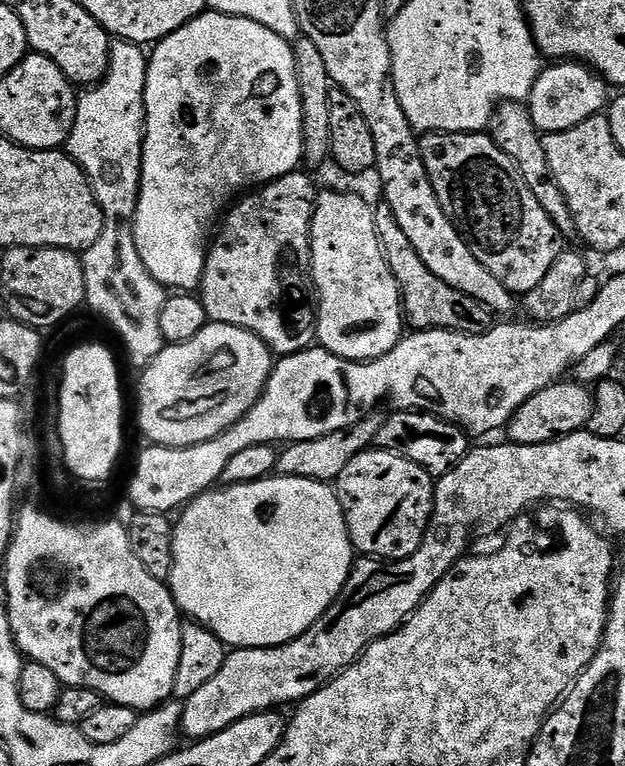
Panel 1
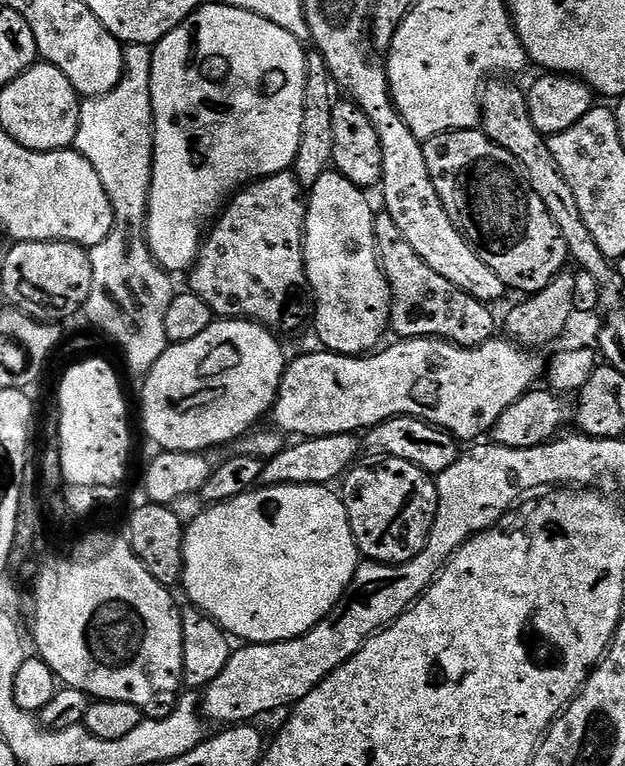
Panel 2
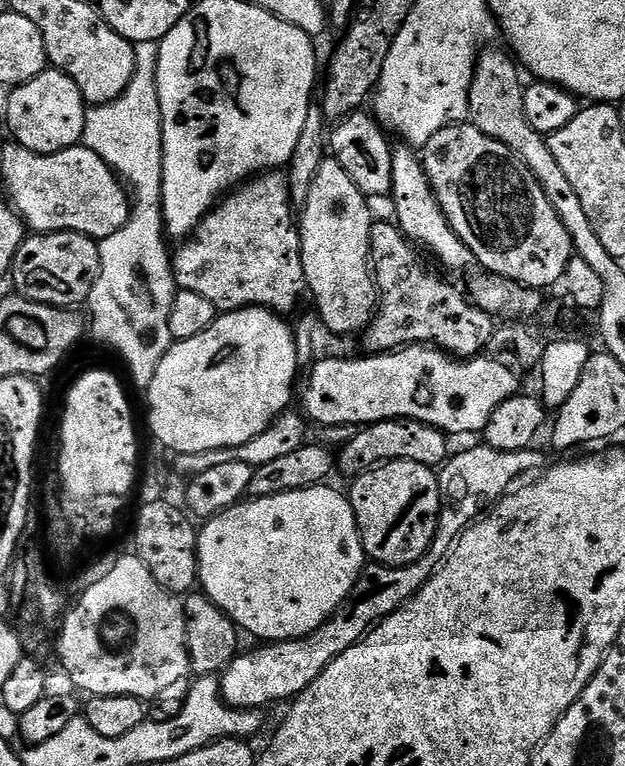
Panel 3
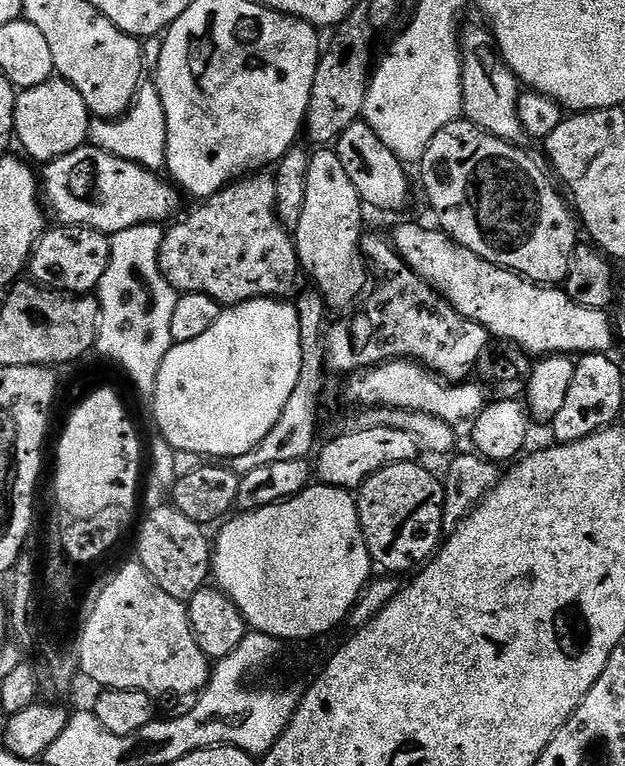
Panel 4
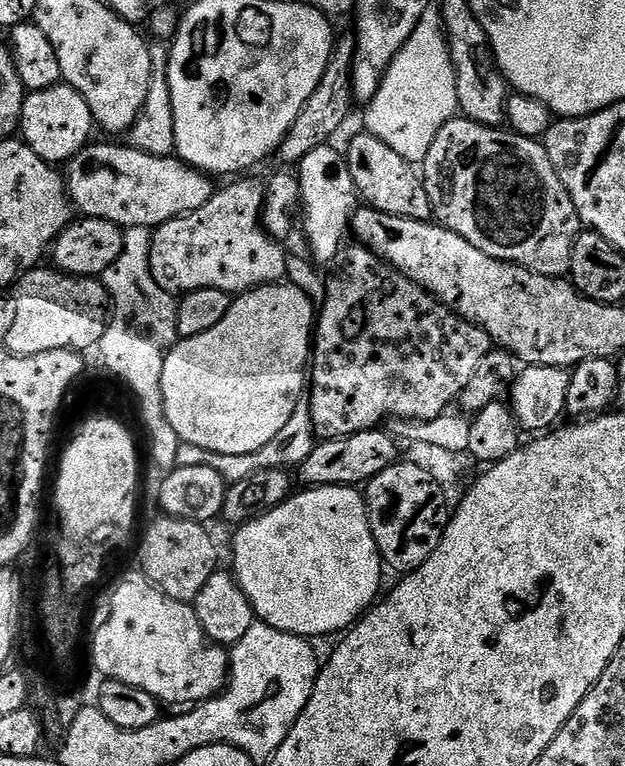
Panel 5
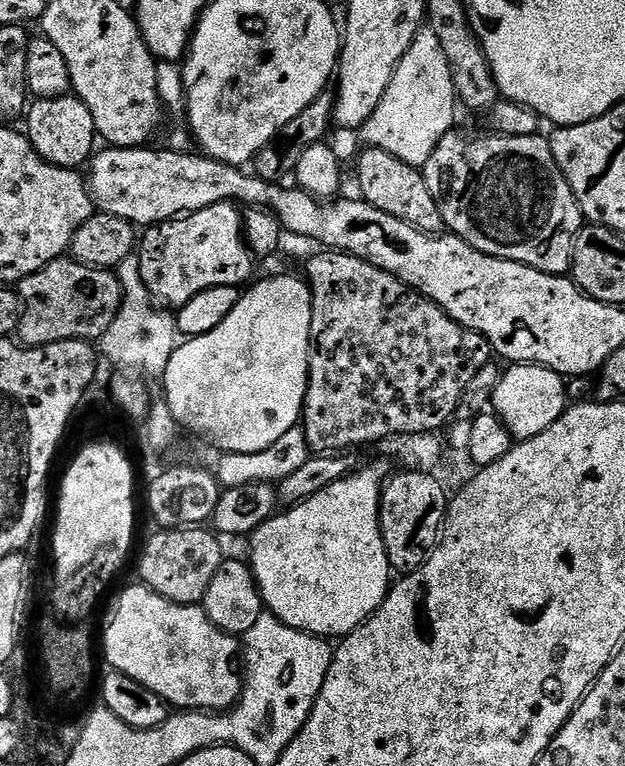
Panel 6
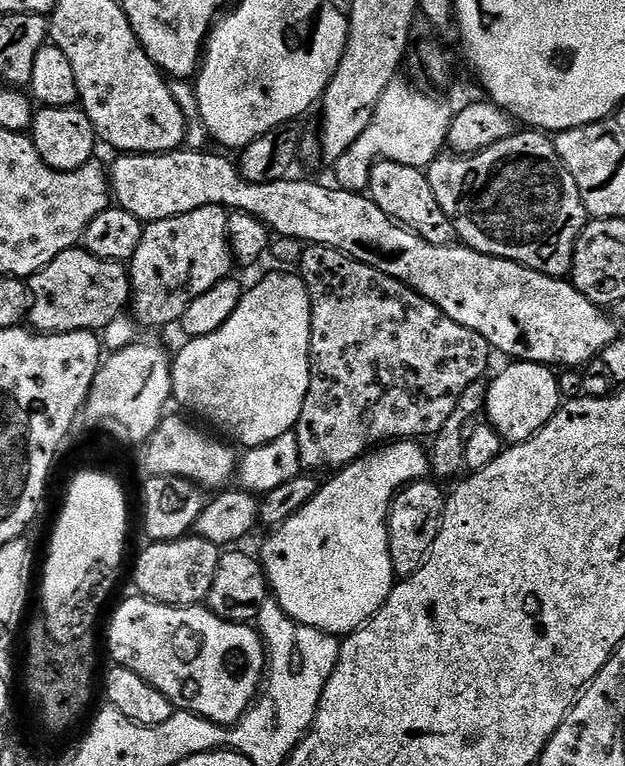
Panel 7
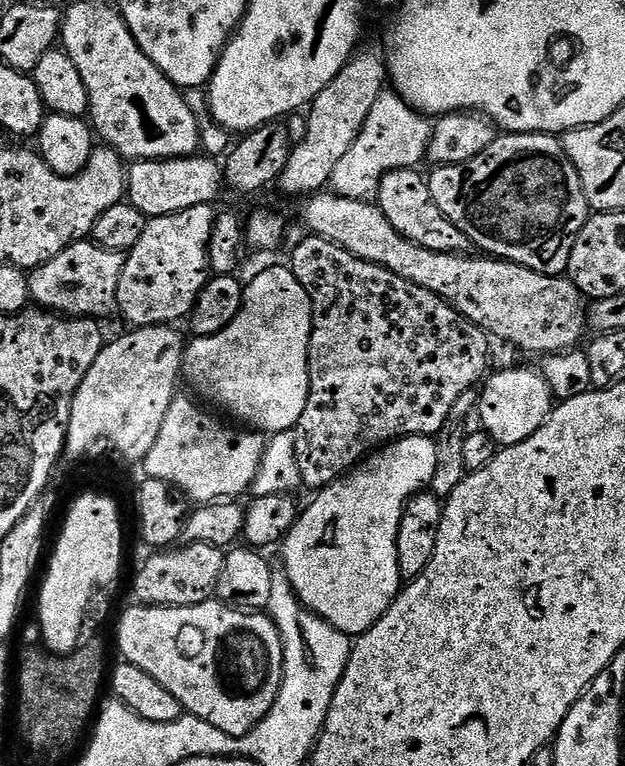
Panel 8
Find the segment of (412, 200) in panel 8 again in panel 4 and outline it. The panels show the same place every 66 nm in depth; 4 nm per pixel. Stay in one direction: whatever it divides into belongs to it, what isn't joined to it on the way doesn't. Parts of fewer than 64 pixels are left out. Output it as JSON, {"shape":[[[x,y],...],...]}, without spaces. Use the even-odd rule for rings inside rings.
{"shape":[[[357,122],[349,126],[334,141],[334,150],[338,158],[342,158],[342,167],[346,169],[350,182],[354,182],[354,190],[358,190],[361,201],[369,209],[372,207],[381,208],[384,212],[396,212],[407,206],[409,169],[403,160],[398,159],[384,145],[382,138],[378,138],[378,134],[370,130],[368,124]]]}

